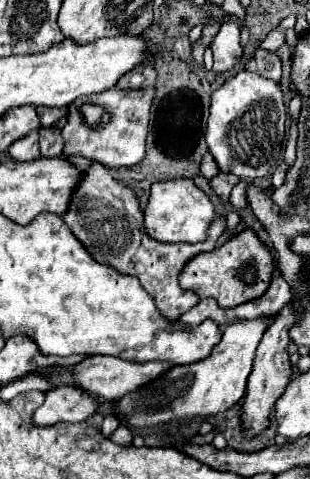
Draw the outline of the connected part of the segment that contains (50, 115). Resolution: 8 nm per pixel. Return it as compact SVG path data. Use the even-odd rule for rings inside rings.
M39 106L37 114L39 114L43 126L53 126L63 114L67 114L67 108L65 106L63 108L45 108L45 106Z

